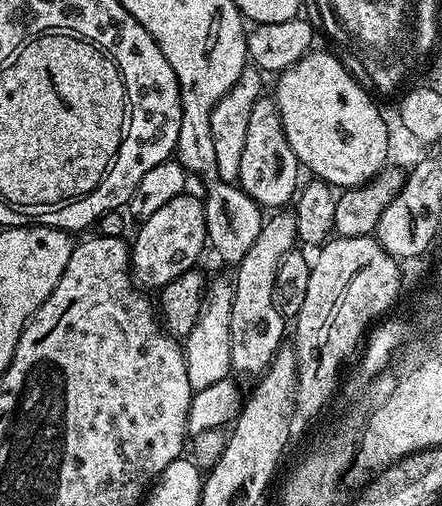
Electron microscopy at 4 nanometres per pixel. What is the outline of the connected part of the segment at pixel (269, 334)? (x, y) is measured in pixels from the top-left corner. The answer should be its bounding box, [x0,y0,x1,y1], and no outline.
[230,210,298,377]

